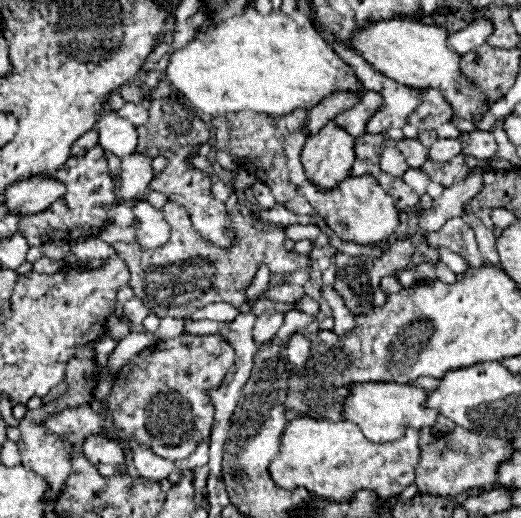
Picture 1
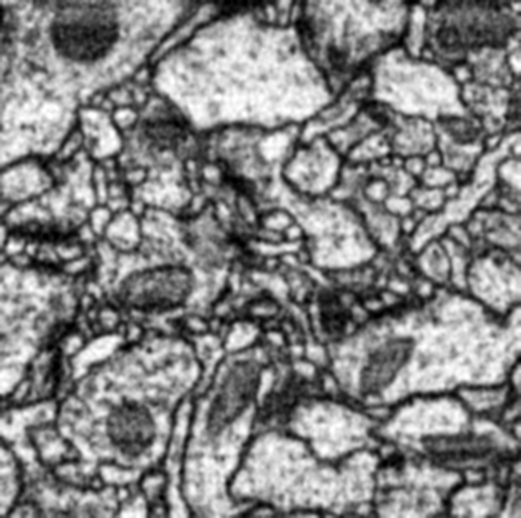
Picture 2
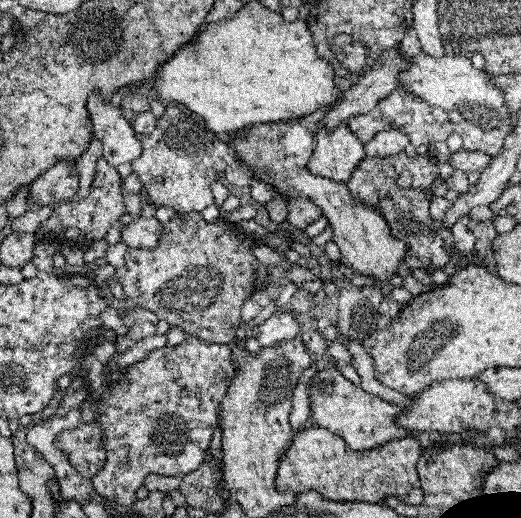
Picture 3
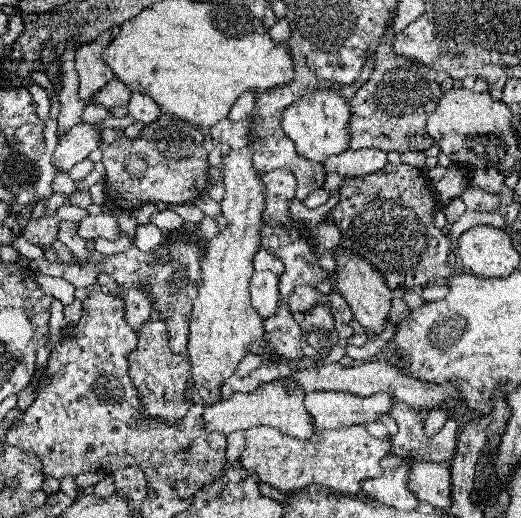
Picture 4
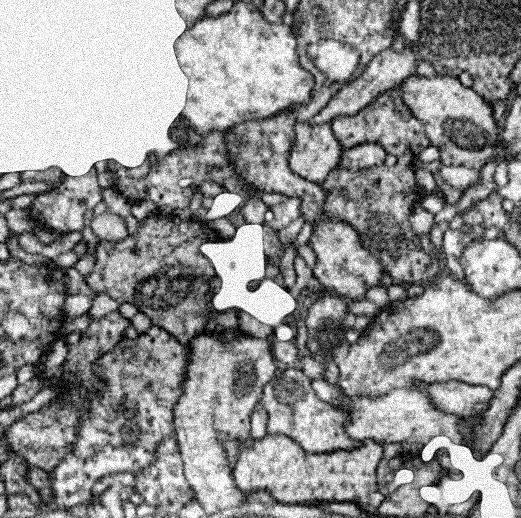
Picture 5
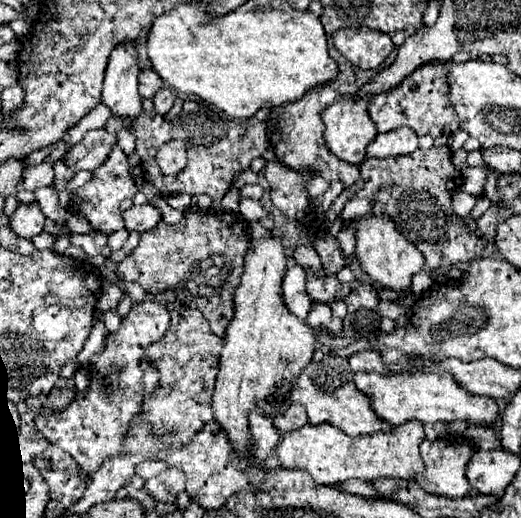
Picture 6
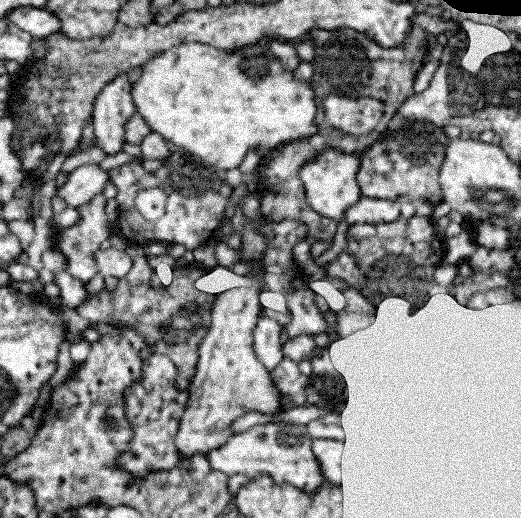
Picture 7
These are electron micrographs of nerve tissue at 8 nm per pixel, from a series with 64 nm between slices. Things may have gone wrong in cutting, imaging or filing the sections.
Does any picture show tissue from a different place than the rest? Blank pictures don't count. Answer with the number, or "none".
none

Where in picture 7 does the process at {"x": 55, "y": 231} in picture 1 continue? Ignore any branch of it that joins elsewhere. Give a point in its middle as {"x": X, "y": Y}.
{"x": 79, "y": 243}

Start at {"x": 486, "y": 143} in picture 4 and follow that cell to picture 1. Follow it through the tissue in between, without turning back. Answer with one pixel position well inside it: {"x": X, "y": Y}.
{"x": 412, "y": 53}

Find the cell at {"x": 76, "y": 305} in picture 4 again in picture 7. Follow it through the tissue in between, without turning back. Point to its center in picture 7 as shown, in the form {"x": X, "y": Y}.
{"x": 80, "y": 351}

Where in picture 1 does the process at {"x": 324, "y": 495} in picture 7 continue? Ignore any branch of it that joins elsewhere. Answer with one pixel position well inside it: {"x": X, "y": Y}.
{"x": 334, "y": 460}

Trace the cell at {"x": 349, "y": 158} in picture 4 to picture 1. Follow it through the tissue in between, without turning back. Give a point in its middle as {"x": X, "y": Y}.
{"x": 399, "y": 101}

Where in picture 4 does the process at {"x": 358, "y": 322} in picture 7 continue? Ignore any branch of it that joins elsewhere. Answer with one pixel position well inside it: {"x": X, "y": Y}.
{"x": 357, "y": 282}

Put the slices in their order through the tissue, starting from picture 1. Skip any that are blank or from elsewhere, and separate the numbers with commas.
1, 2, 3, 5, 6, 7, 4

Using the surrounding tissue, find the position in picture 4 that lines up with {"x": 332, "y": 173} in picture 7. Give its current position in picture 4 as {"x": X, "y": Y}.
{"x": 316, "y": 125}

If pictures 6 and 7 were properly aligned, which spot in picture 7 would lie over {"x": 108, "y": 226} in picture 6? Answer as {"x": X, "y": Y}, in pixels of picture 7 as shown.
{"x": 83, "y": 267}

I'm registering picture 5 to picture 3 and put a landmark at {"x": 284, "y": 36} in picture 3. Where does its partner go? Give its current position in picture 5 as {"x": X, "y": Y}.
{"x": 271, "y": 39}

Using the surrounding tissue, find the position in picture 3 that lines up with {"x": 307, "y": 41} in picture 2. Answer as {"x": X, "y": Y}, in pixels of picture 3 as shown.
{"x": 320, "y": 36}

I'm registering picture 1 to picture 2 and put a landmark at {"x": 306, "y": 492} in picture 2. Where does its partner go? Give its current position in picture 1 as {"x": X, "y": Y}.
{"x": 350, "y": 470}

